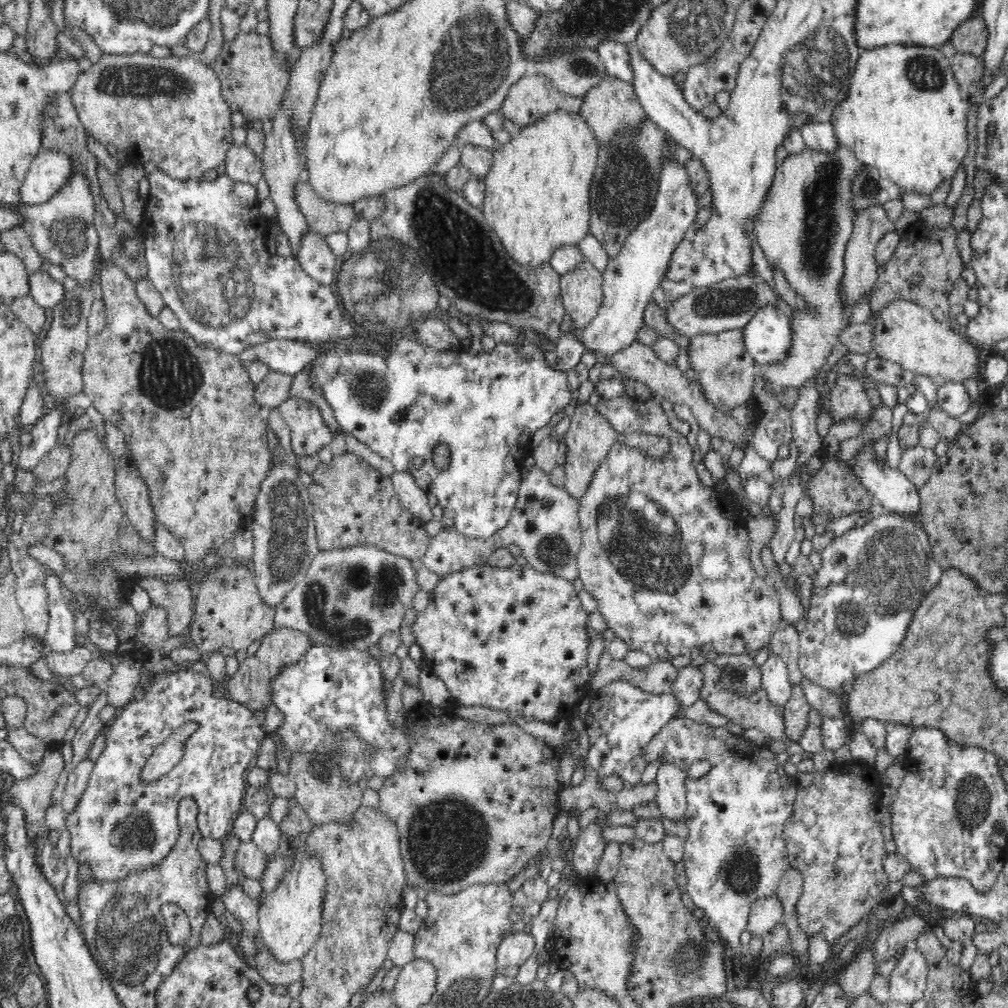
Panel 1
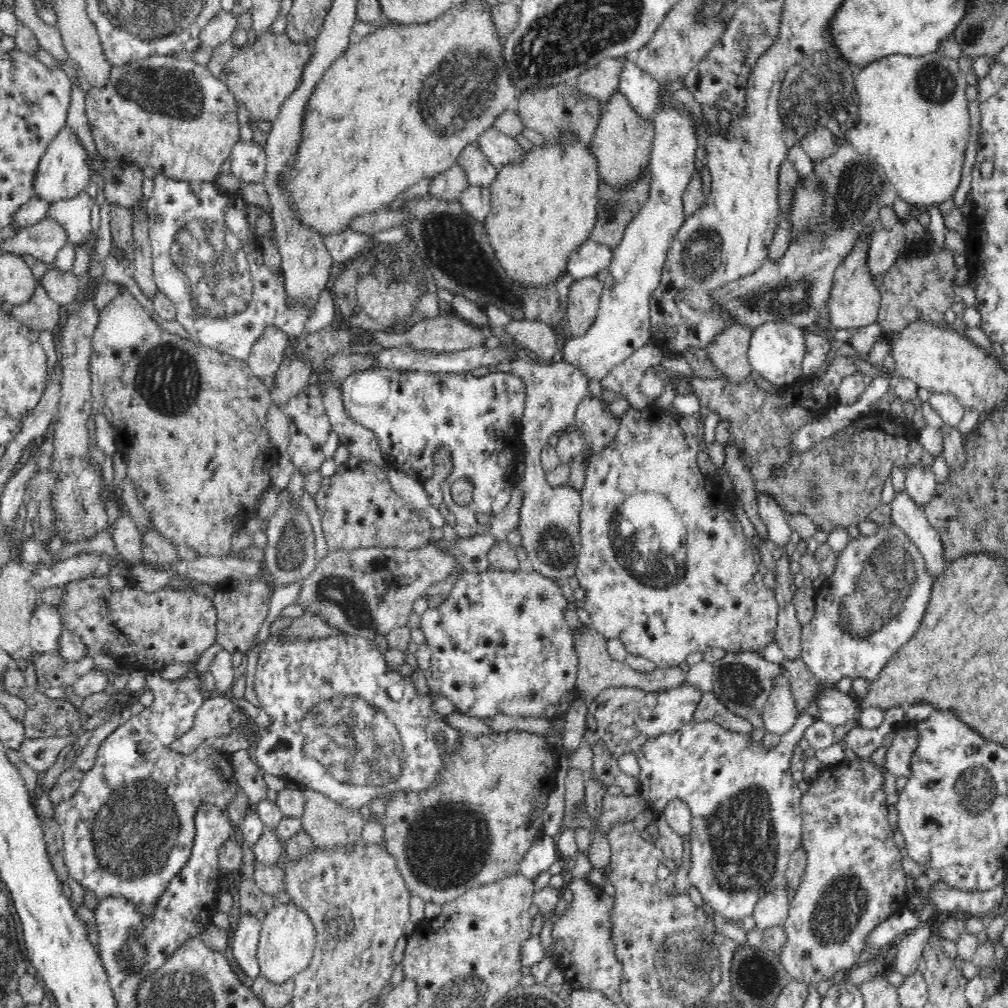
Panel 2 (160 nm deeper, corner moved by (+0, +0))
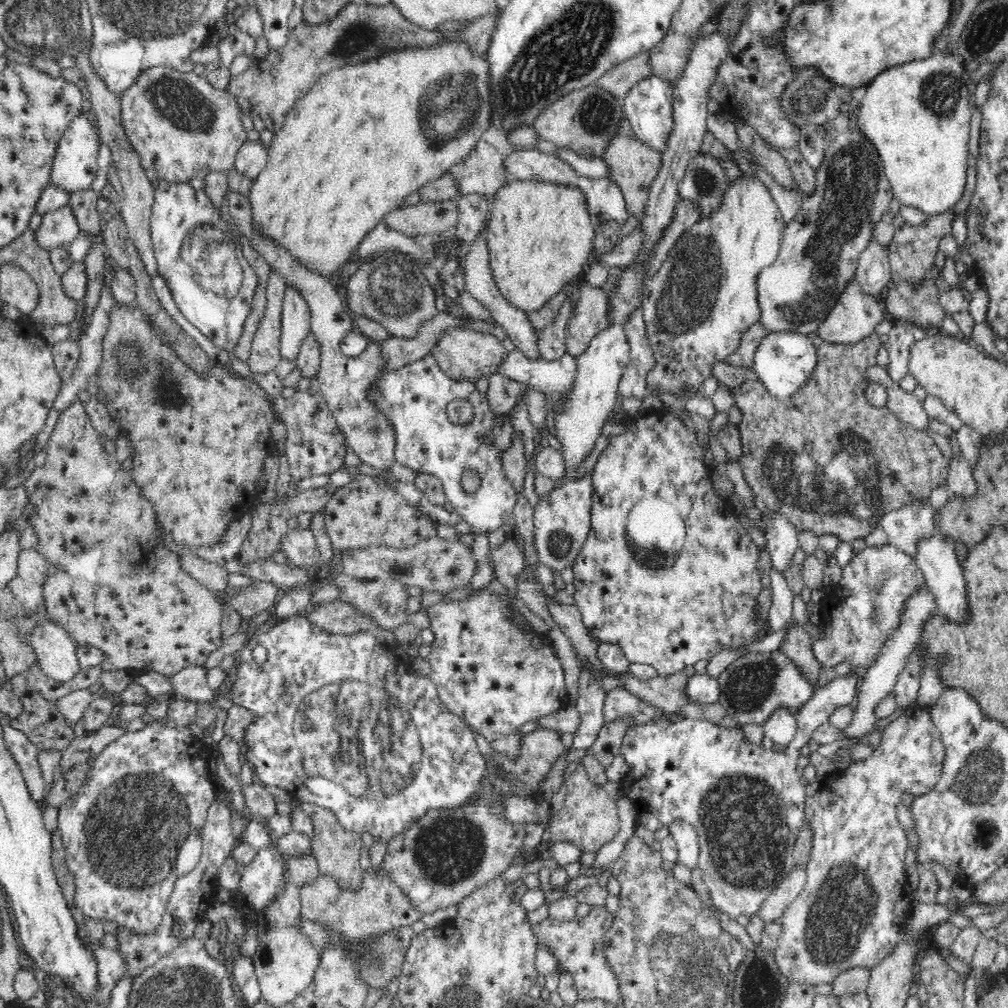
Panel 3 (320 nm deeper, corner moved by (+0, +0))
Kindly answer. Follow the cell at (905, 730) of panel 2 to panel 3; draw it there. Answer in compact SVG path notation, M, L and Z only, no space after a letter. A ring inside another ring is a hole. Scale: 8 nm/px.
M918 702L911 704L902 711L902 714L890 722L882 733L881 743L875 748L873 755L864 762L854 762L842 774L842 776L833 776L824 781L811 791L805 801L805 818L813 831L813 848L810 854L810 860L806 864L806 884L802 888L802 893L788 906L786 912L781 918L781 935L777 940L778 946L775 949L775 961L778 964L780 972L789 982L806 983L812 986L818 984L832 984L835 978L848 968L870 968L873 969L887 954L896 946L900 940L904 926L911 915L913 902L913 890L910 888L910 874L904 871L904 858L906 851L910 848L910 842L906 838L905 829L898 821L898 806L902 803L902 796L906 793L914 797L922 797L930 793L934 786L942 779L944 756L944 743L940 736L940 731L932 723L929 707Z

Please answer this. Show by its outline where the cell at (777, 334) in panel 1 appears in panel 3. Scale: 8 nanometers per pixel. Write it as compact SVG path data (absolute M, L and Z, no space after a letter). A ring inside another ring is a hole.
M782 330L769 332L762 339L761 346L758 346L754 356L752 370L764 383L768 392L778 399L789 399L794 392L801 390L802 384L806 384L813 378L819 360L815 342L812 342L804 334Z

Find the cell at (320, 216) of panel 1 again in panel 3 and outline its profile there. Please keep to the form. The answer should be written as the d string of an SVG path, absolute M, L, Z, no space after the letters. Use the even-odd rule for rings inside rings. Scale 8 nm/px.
M456 198L425 206L405 204L386 214L382 222L412 238L425 234L447 234L457 227L458 205Z

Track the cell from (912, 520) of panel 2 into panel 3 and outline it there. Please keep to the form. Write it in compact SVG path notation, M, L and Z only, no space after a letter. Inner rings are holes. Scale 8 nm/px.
M934 533L928 538L922 538L918 542L918 552L916 552L915 562L918 569L924 575L926 586L932 591L939 614L947 616L952 624L960 624L968 620L968 595L966 595L966 579L964 579L963 568L957 558L954 547L946 541L940 534Z

